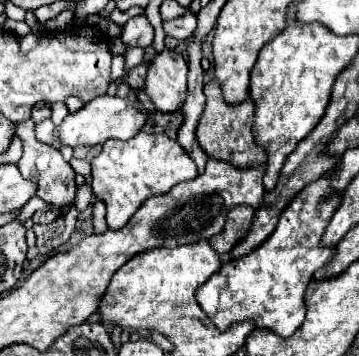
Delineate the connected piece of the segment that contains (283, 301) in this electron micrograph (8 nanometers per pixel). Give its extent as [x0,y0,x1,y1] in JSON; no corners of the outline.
[195,175,341,337]

